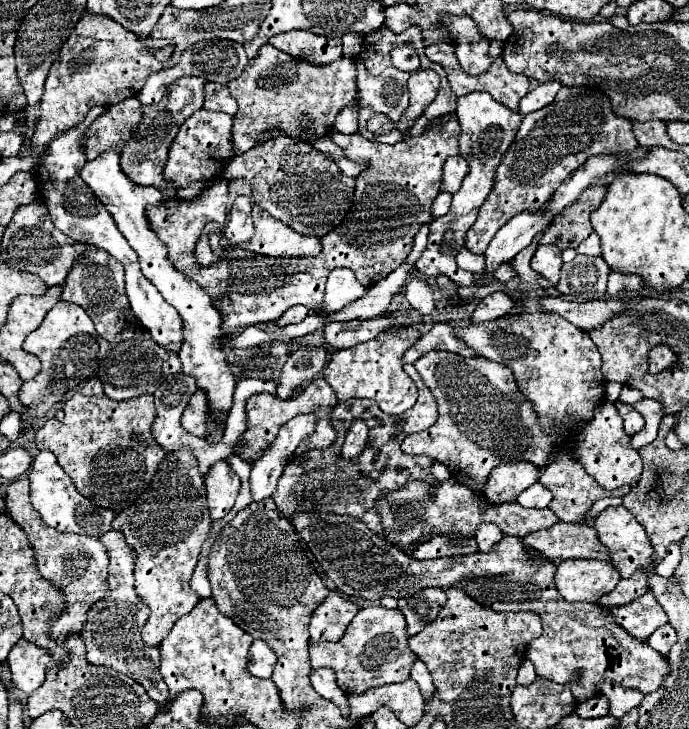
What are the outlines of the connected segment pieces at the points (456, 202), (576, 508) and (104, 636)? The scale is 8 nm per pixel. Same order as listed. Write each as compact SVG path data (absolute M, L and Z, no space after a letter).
M478 91L458 97L456 115L458 115L458 121L462 127L460 137L458 137L458 149L460 149L460 155L468 161L470 173L462 181L460 191L452 197L450 213L436 219L430 225L426 251L422 251L422 255L418 257L418 261L414 265L424 275L432 275L432 277L448 275L456 285L468 287L468 285L476 285L476 279L470 271L464 271L456 265L456 253L464 245L464 235L466 235L468 227L472 227L472 223L476 221L478 207L482 207L482 203L486 201L488 193L494 187L496 167L500 165L502 155L506 153L512 139L516 137L522 115L518 111L512 111L512 109L496 103L490 94Z
M558 453L544 469L542 469L542 477L540 477L540 483L544 487L548 487L554 495L552 503L548 505L558 517L560 521L564 523L582 523L586 519L586 513L590 511L590 507L602 499L602 497L622 497L630 491L630 485L624 485L616 491L606 491L602 489L586 471L584 467L580 467L580 463L576 463L576 459L572 457L572 453Z
M110 529L100 537L100 541L106 545L108 555L110 555L110 575L108 575L108 597L98 601L90 611L88 611L88 623L86 629L82 631L82 639L86 643L86 661L92 665L106 665L112 667L120 673L126 673L132 677L136 683L144 685L146 693L150 699L156 703L164 703L168 699L168 687L162 681L162 675L158 671L160 667L160 655L158 647L148 647L142 643L142 627L148 621L148 607L142 603L142 599L134 591L134 579L132 579L132 569L134 569L134 551L126 545L124 535L120 531Z

